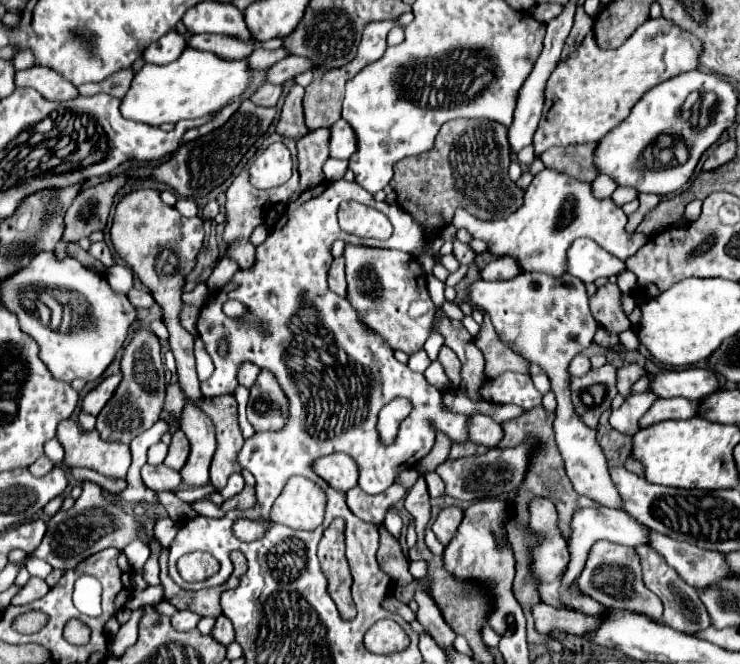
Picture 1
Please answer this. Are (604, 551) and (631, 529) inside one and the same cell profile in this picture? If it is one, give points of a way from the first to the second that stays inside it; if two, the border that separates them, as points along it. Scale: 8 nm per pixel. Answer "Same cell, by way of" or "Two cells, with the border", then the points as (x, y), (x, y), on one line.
Two cells, with the border (575, 581), (583, 571), (588, 553), (594, 546), (594, 543), (608, 540), (612, 543), (636, 548)

